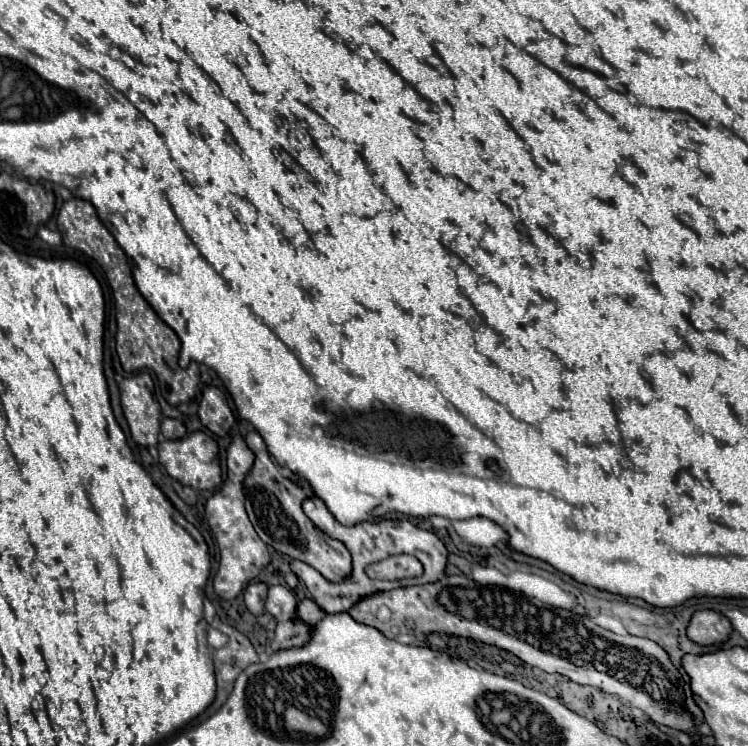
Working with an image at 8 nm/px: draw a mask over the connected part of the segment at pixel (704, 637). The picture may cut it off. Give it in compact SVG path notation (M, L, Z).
M697 611L687 627L687 637L703 647L725 643L731 635L731 623L715 611Z

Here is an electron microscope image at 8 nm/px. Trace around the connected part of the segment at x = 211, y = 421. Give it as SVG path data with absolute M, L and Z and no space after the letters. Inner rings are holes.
M217 387L205 389L201 405L199 405L199 419L211 433L215 433L219 437L225 437L231 431L235 417L231 413L225 393L221 389L217 389Z

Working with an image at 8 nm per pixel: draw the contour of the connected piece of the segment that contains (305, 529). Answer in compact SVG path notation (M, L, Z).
M257 431L247 433L245 441L251 447L251 451L255 453L255 465L245 479L245 509L249 513L249 519L255 527L255 531L259 533L259 537L267 545L271 545L275 551L311 565L327 581L331 581L331 583L345 581L353 571L351 553L345 549L345 545L341 541L327 537L323 531L319 531L311 523L311 519L307 519L307 515L301 509L301 503L309 497L309 491L305 491L303 487L295 485L293 481L285 479L279 473L277 465L273 463L271 455L267 451L263 437Z

